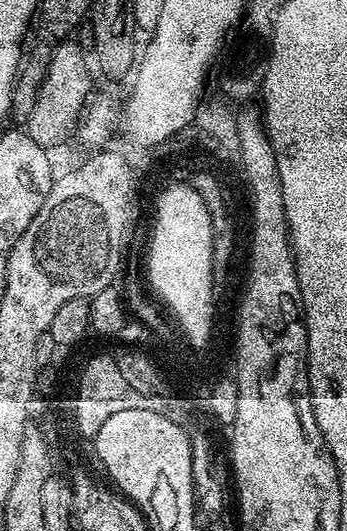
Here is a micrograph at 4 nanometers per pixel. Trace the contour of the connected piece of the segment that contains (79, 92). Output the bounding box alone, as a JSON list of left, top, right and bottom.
[26,41,92,149]

